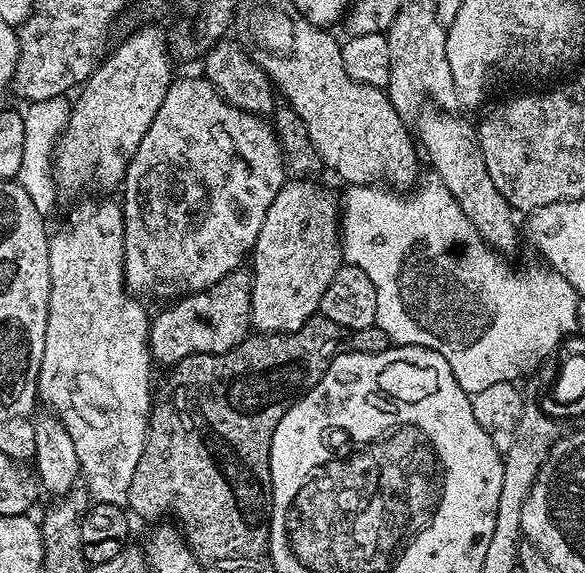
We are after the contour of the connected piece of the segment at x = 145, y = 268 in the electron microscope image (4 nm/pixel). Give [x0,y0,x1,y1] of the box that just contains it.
[123,77,287,297]

